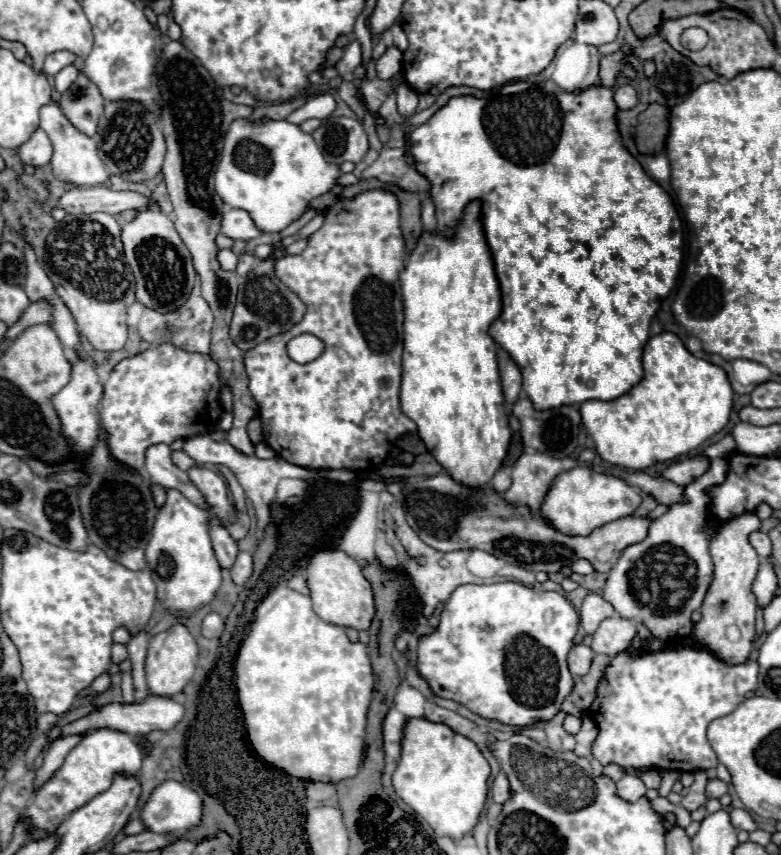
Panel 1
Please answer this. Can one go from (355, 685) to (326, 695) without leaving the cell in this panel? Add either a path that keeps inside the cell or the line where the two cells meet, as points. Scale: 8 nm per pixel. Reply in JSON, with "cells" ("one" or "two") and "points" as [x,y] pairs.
{"cells":"one","points":[[356,681]]}

